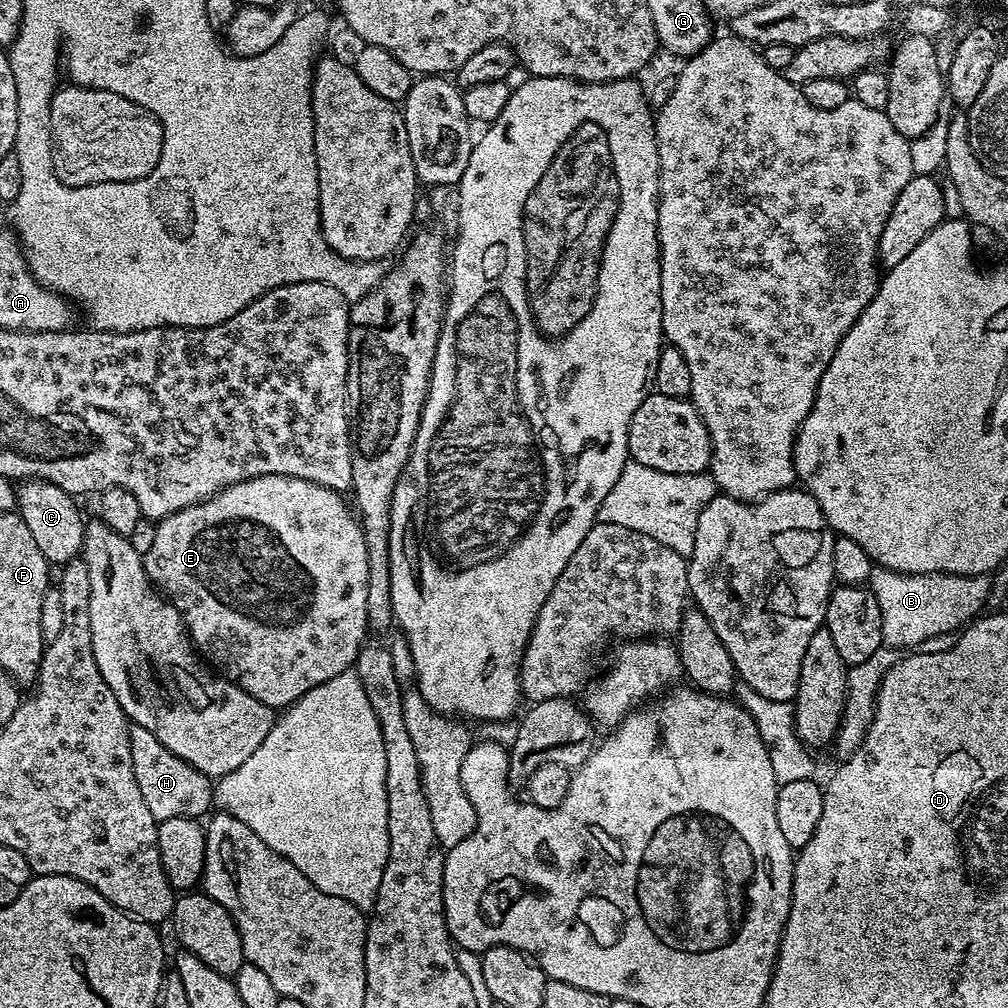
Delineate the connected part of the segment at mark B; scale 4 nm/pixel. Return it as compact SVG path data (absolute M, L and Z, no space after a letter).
M876 566L866 587L874 594L882 613L885 645L895 650L916 650L930 638L959 633L977 619L988 603L990 580L987 575L955 576L945 572L902 574Z

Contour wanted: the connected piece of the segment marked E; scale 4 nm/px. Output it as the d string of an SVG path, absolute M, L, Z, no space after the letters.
M266 474L226 486L222 491L214 493L209 500L178 510L159 521L156 524L154 542L142 559L149 580L167 597L184 620L184 627L188 630L195 651L224 679L237 684L246 694L250 694L258 702L266 702L266 706L271 708L283 710L302 698L302 694L314 690L314 686L330 682L330 678L349 671L355 665L356 656L365 643L364 632L369 631L366 614L368 571L366 542L362 538L360 521L341 493L333 488L318 486L318 482L306 482L304 478L290 478L282 474Z

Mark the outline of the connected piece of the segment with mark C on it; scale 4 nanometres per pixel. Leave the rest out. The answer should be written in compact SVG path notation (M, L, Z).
M25 479L23 483L16 488L16 508L22 522L26 522L26 530L30 530L30 535L34 537L38 550L42 550L44 557L48 559L49 565L66 565L71 560L77 559L81 555L84 546L84 525L85 517L80 517L80 512L76 509L77 501L66 490L54 486L45 480Z

